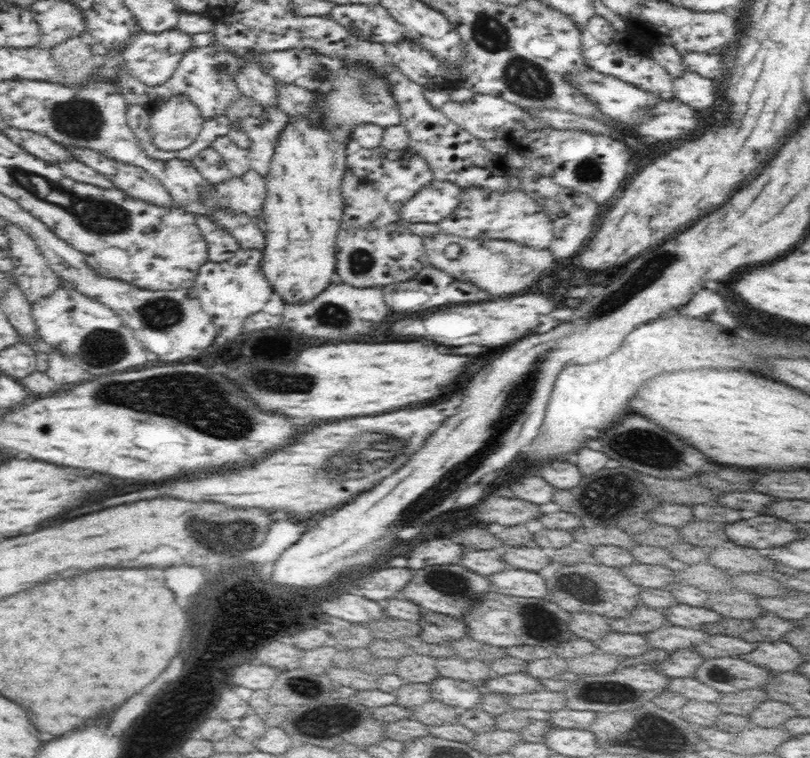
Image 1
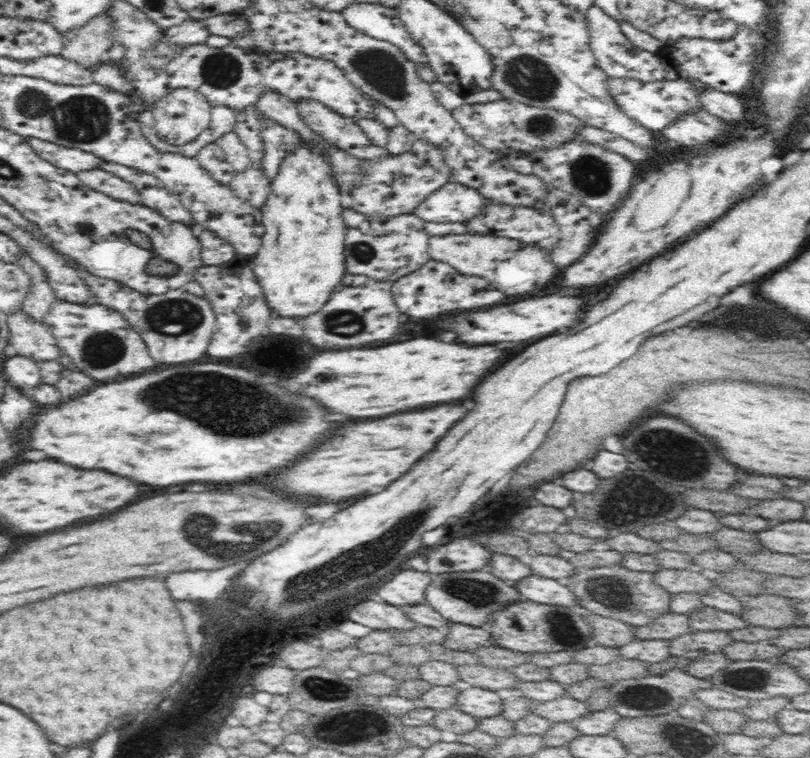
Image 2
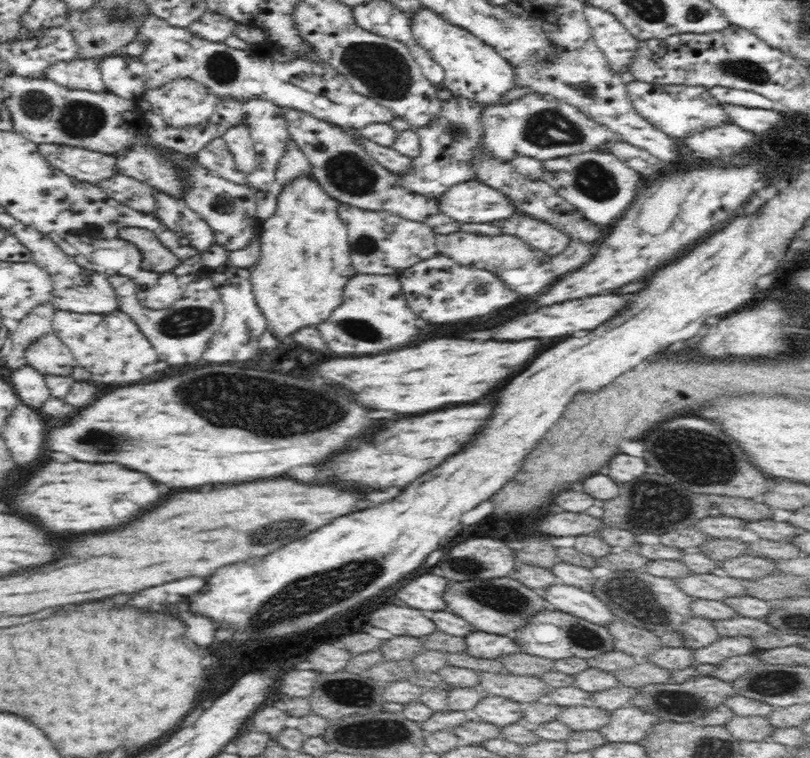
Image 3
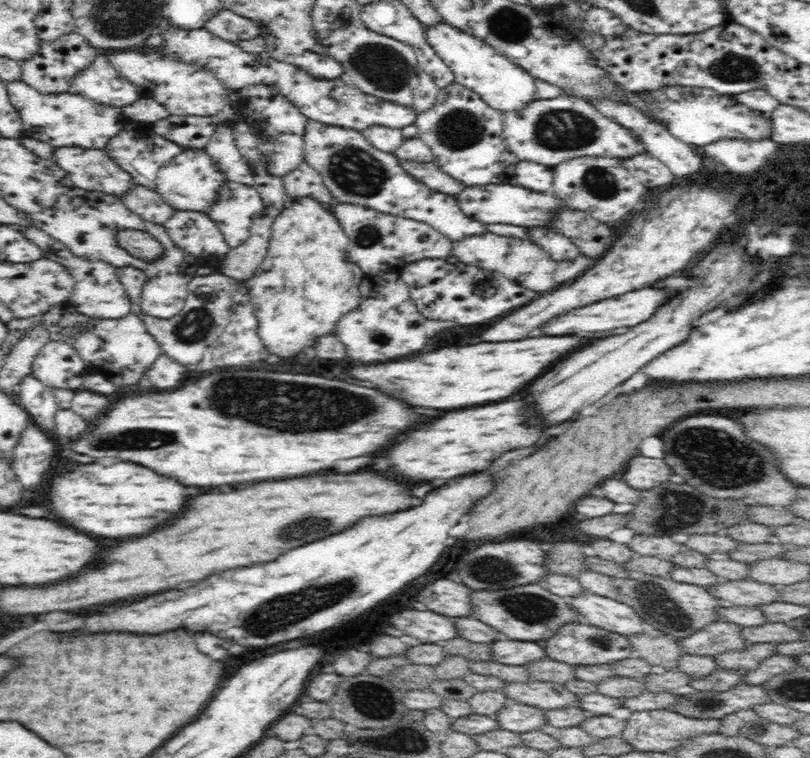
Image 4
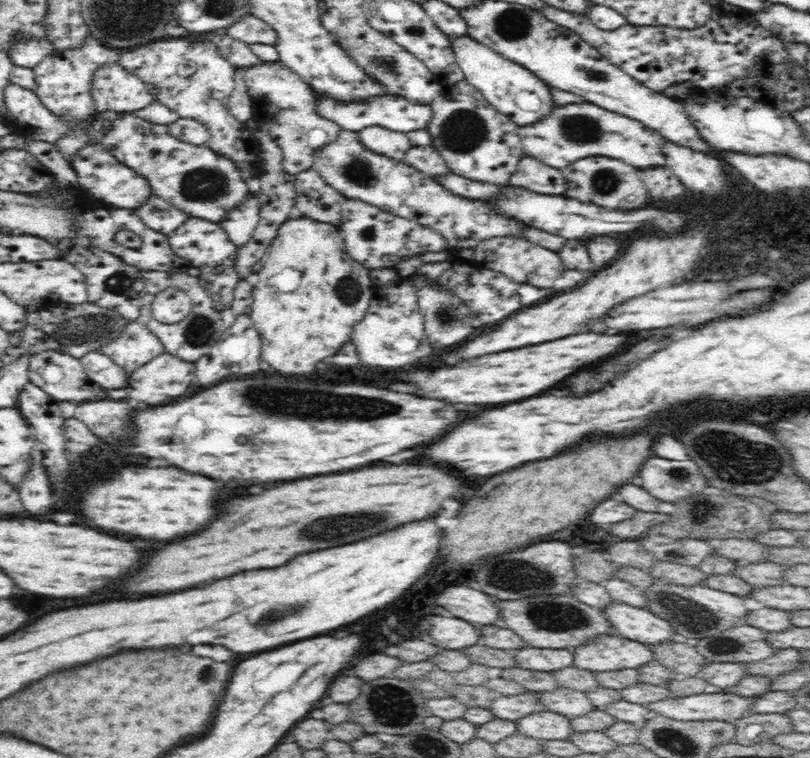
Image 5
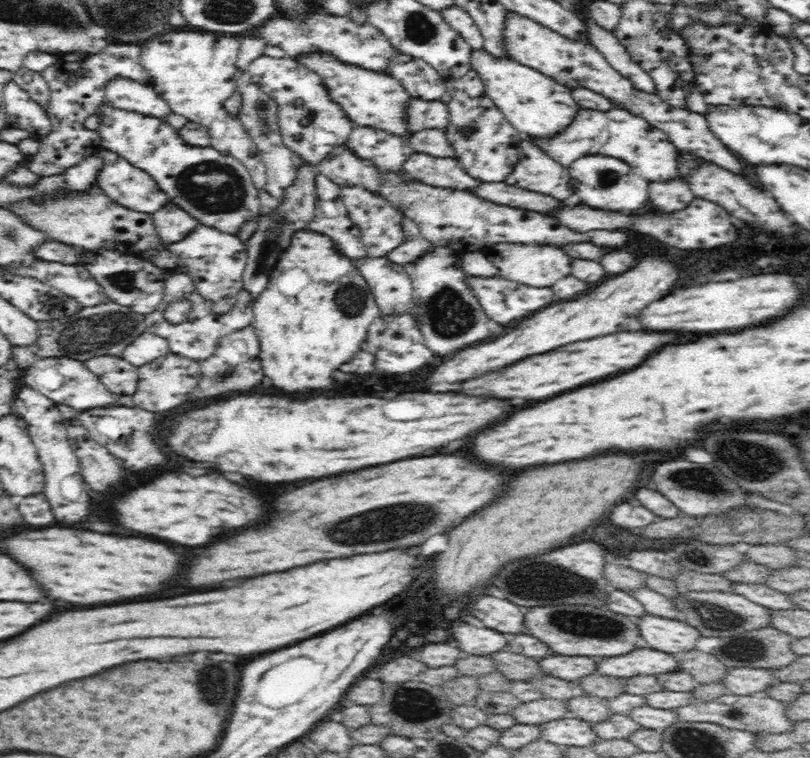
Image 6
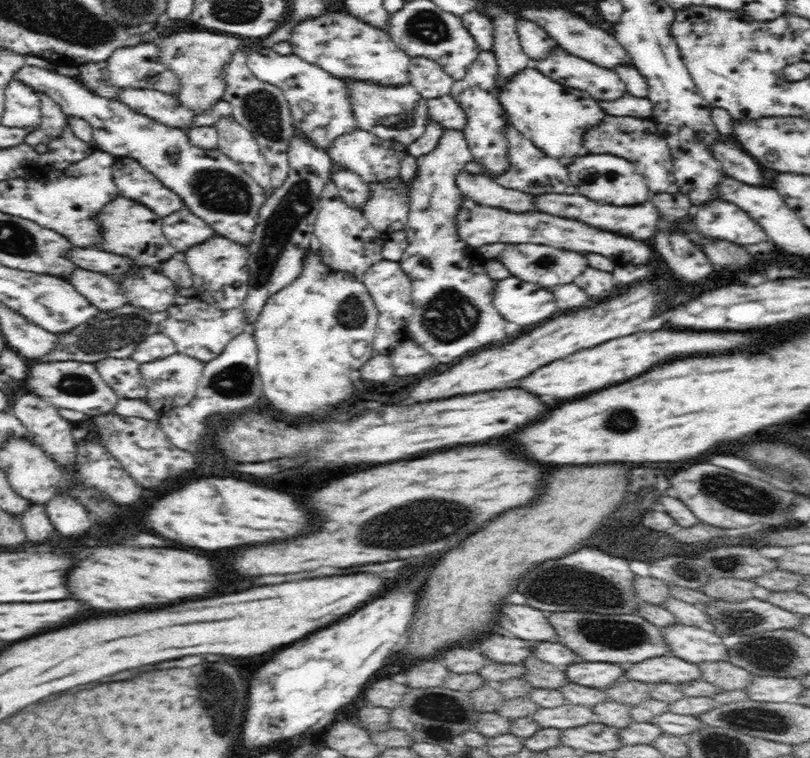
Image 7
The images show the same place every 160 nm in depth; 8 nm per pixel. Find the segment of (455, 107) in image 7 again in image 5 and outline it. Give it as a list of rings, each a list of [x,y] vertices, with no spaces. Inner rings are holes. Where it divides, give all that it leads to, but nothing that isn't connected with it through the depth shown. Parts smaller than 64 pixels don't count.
[[[317,95],[318,116],[334,121],[344,130],[358,132],[368,126],[382,126],[396,132],[407,133],[413,130],[425,129],[433,117],[432,107],[425,104],[414,104],[402,96],[380,95],[366,99],[365,101],[354,101],[349,103],[338,102],[326,95]]]

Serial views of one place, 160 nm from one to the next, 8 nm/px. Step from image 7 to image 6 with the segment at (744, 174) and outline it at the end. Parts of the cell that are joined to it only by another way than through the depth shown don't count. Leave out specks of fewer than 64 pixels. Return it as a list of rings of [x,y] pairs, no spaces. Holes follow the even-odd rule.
[[[508,11],[505,16],[503,40],[505,40],[503,44],[505,44],[507,56],[513,61],[534,68],[544,76],[548,76],[568,88],[587,88],[592,92],[597,92],[611,100],[618,108],[634,112],[636,116],[642,116],[654,128],[664,130],[678,151],[685,150],[696,154],[696,157],[710,160],[726,170],[734,170],[734,174],[738,174],[742,170],[744,164],[708,130],[709,126],[705,115],[692,112],[691,109],[684,107],[670,107],[670,105],[662,103],[662,99],[655,92],[647,93],[634,88],[634,83],[615,71],[606,57],[595,46],[592,46],[592,43],[588,43],[584,39],[564,37],[564,35],[512,11]]]

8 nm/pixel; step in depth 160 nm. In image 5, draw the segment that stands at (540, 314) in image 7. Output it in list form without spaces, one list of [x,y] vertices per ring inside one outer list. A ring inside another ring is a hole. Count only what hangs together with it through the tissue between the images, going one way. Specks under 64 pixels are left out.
[[[450,258],[446,262],[434,262],[434,264],[420,265],[413,272],[413,276],[423,276],[423,278],[430,278],[431,282],[443,286],[448,289],[450,293],[460,297],[468,307],[472,308],[472,312],[482,312],[484,310],[484,320],[482,324],[494,324],[500,322],[504,318],[508,318],[510,314],[538,304],[544,298],[552,298],[556,296],[554,290],[546,290],[546,288],[534,288],[530,284],[516,284],[510,278],[506,278],[500,272],[492,272],[488,268],[476,268],[472,264],[460,264],[462,258]]]

